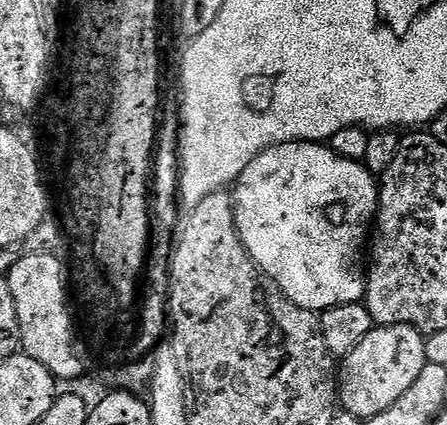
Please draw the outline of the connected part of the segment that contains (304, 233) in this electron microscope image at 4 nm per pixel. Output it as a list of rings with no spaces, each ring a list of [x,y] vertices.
[[[315,139],[294,141],[293,143],[285,143],[284,145],[275,145],[272,149],[265,150],[249,167],[245,167],[245,171],[237,178],[238,185],[239,190],[234,190],[233,199],[237,204],[243,243],[252,259],[254,259],[255,264],[279,286],[280,291],[287,298],[293,303],[297,303],[301,307],[312,311],[336,309],[339,305],[354,305],[364,300],[367,291],[365,250],[368,248],[369,234],[372,232],[373,222],[376,220],[379,211],[379,194],[381,190],[376,178],[367,169],[365,164],[345,159],[333,152],[326,144],[320,143]]]

